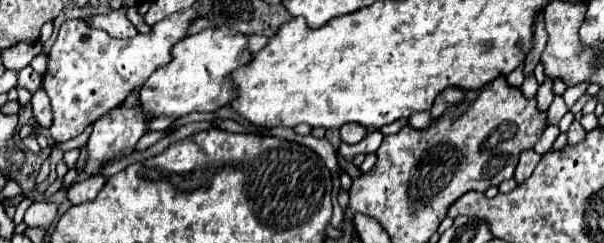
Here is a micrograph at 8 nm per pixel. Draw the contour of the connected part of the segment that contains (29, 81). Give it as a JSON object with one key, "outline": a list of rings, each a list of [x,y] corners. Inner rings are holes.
{"outline":[[[24,67],[18,71],[18,85],[28,89],[30,93],[34,93],[42,83],[42,77],[32,69],[32,67]]]}

